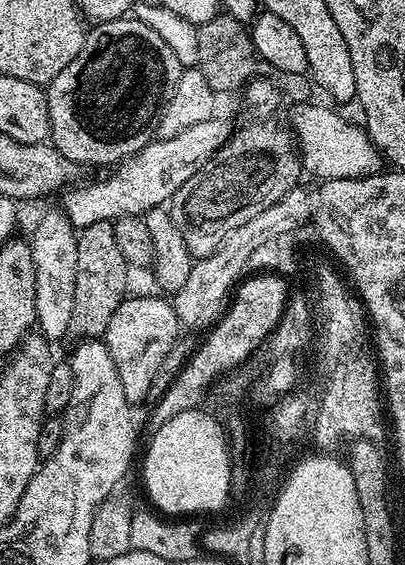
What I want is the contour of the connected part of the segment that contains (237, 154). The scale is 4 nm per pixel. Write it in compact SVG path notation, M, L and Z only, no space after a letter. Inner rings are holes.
M255 79L244 90L246 105L254 118L239 129L237 126L224 147L169 199L172 223L176 223L191 258L212 255L236 227L260 215L264 207L272 207L272 203L299 184L298 173L303 172L303 167L293 132L276 118L266 117L277 111L280 102L279 86L266 80Z

